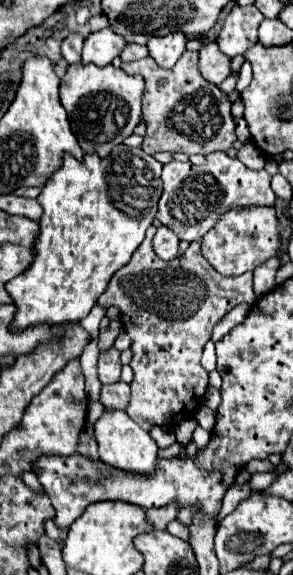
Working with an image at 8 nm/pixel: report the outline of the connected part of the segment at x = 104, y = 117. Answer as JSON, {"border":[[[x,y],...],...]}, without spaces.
{"border":[[[73,64],[61,78],[61,104],[69,114],[71,130],[79,140],[79,146],[87,154],[107,156],[117,144],[133,134],[141,122],[145,80],[141,76],[125,74],[121,68],[95,66],[95,64]]]}

